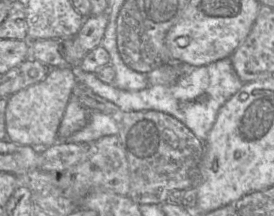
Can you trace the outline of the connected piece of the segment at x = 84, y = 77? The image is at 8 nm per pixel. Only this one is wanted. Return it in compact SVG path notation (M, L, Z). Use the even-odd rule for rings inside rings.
M231 58L218 60L193 69L183 75L173 86L154 85L139 91L126 91L100 81L94 73L76 70L76 79L122 111L159 111L178 119L202 142L215 123L219 109L245 84L232 67Z

